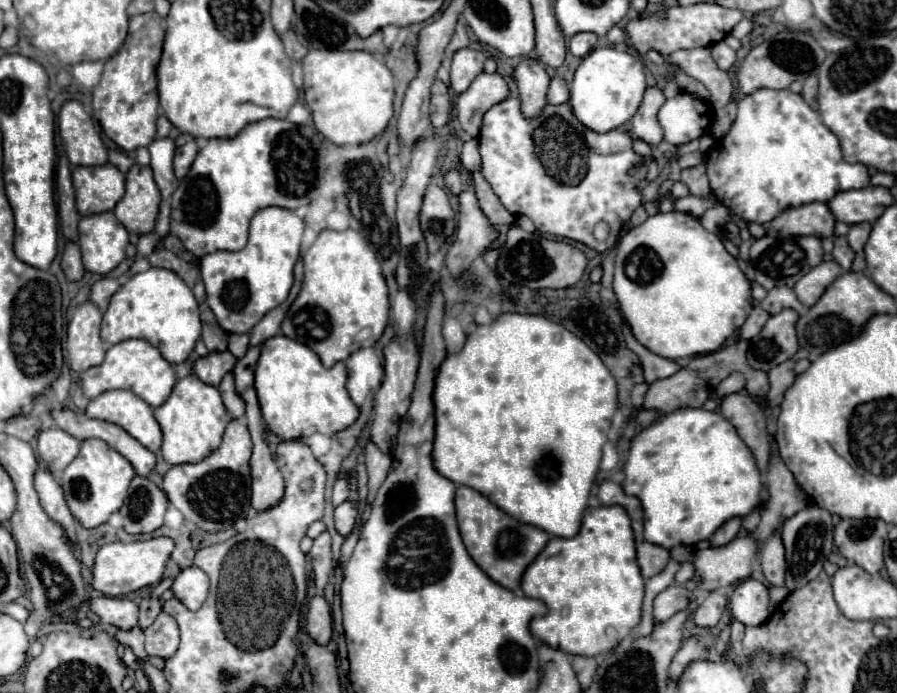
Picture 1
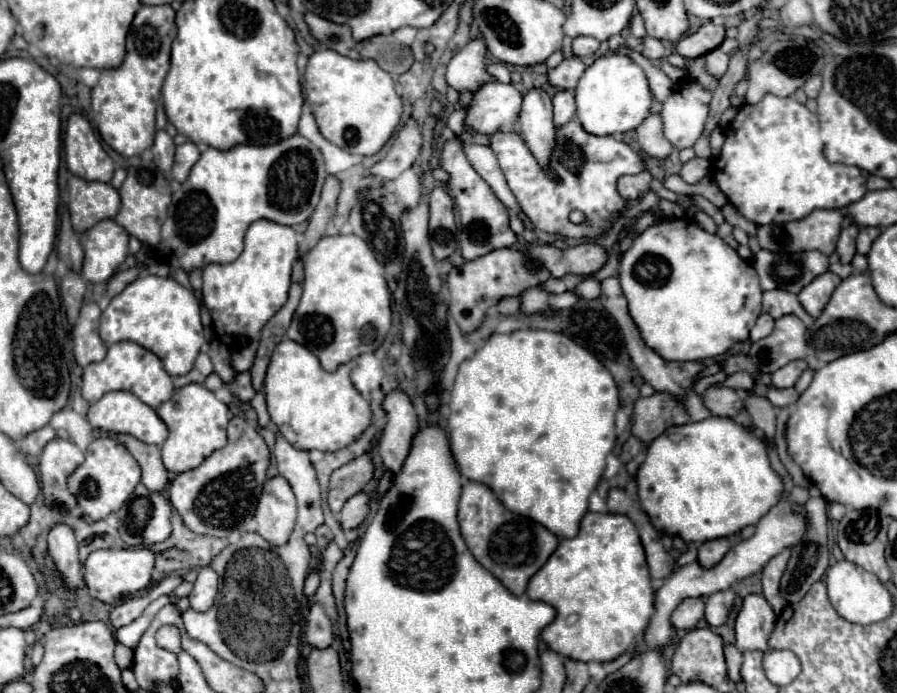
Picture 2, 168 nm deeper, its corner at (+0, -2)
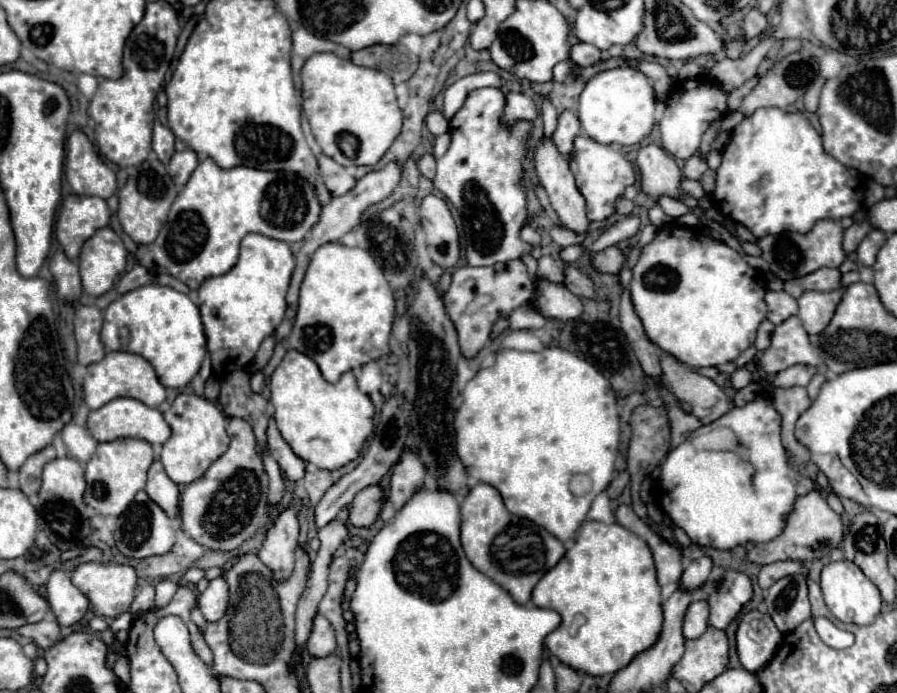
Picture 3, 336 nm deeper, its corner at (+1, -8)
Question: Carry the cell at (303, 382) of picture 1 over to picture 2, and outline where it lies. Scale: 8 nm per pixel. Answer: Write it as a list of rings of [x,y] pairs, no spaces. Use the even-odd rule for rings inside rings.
[[[283,339],[271,357],[271,365],[267,367],[265,383],[263,383],[265,395],[267,395],[267,409],[271,415],[271,421],[277,425],[279,433],[295,447],[301,451],[339,451],[349,447],[361,433],[371,425],[371,407],[363,399],[363,395],[353,387],[351,383],[351,367],[341,365],[335,373],[323,371],[319,365],[319,359],[303,345]]]

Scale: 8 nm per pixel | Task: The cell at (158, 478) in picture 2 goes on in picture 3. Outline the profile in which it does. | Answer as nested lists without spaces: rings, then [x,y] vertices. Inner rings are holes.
[[[156,459],[150,469],[148,469],[148,483],[146,489],[148,497],[158,503],[168,517],[176,517],[178,513],[178,497],[180,497],[180,489],[178,485],[166,475],[162,463]]]

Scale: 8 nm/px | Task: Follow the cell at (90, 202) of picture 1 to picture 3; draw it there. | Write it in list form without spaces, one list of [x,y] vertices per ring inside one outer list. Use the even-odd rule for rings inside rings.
[[[68,195],[58,211],[56,239],[62,245],[68,259],[78,261],[80,247],[96,229],[110,223],[112,211],[102,197]]]

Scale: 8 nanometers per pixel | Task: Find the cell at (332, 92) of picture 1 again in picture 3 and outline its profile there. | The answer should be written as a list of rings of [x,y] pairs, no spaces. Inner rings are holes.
[[[316,53],[304,63],[302,111],[322,153],[340,165],[376,165],[402,129],[402,111],[396,101],[392,79],[378,69],[358,67],[350,59],[340,59],[334,53]]]

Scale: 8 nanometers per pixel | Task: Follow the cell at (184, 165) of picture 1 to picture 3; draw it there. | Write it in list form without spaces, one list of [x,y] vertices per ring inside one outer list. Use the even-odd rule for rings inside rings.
[[[184,149],[184,151],[172,155],[170,165],[168,165],[168,173],[176,185],[184,185],[196,167],[198,167],[196,153],[192,149]]]

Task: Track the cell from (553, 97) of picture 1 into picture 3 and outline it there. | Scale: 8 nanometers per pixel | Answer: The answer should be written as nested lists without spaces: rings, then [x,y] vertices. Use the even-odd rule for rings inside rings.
[[[562,111],[558,115],[558,125],[552,135],[552,141],[556,143],[556,149],[562,155],[570,155],[572,151],[572,141],[580,133],[580,121],[572,111]]]

